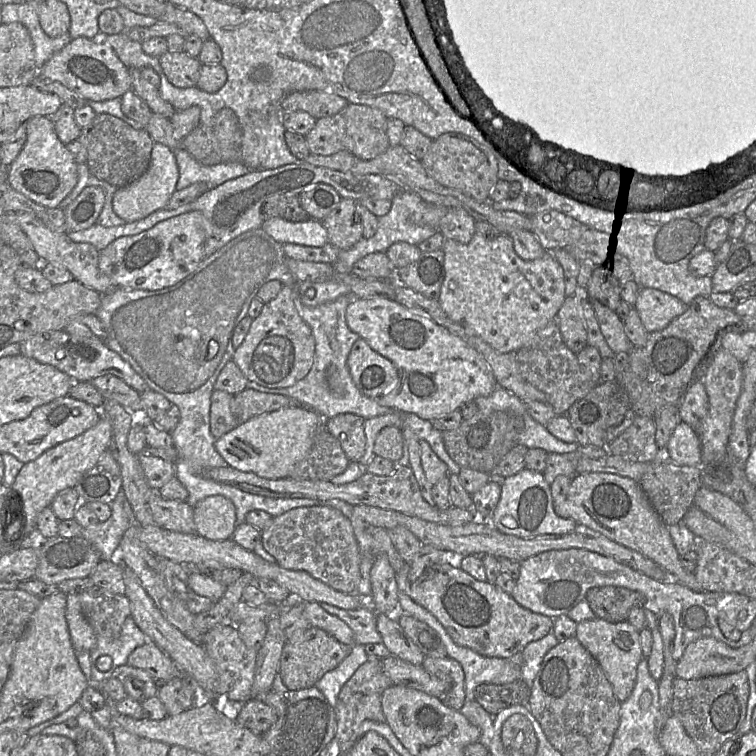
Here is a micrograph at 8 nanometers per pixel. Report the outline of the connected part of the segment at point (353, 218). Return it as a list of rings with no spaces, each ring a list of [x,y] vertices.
[[[342,198],[338,206],[321,222],[328,233],[329,243],[338,249],[348,249],[363,238],[363,226],[356,210],[356,200]]]

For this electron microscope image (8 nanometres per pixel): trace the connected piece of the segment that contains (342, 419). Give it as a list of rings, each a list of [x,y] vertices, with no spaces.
[[[351,413],[325,420],[325,427],[340,443],[350,462],[359,463],[365,453],[365,419]]]

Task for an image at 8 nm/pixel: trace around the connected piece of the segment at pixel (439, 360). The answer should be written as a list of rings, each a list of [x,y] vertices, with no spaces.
[[[384,297],[353,298],[346,310],[348,327],[369,346],[388,358],[398,369],[398,383],[375,400],[400,413],[412,413],[432,421],[457,410],[464,403],[490,395],[498,383],[484,358],[460,337],[429,318],[417,315],[396,301]]]

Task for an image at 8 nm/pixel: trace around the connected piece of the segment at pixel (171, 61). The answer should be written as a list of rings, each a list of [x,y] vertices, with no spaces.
[[[166,52],[159,58],[160,66],[167,79],[178,88],[196,87],[202,63],[198,58],[182,52]]]

